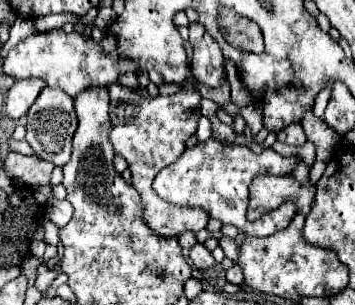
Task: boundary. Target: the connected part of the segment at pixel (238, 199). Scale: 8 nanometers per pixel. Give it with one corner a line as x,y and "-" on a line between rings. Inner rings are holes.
209,138
207,142
199,142
193,148
187,148
177,162
169,164
165,170
161,170
153,180
153,190
175,206
191,206
205,210
211,218
217,218
221,224
231,224
239,228
247,236
271,236
283,228
289,226
293,220
297,208
283,208
279,222
249,222
245,218
247,212
247,194
249,184
255,176
271,174
271,176
291,176
297,166
297,156
281,156
273,152
271,148
265,148
263,152
253,152
247,146
239,144
227,144
219,142
215,138

